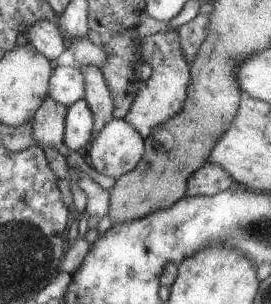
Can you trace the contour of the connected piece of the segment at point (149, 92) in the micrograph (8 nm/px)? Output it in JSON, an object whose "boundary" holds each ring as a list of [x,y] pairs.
{"boundary":[[[177,30],[158,31],[143,37],[141,42],[141,58],[151,65],[152,74],[145,81],[139,82],[136,98],[125,119],[137,128],[143,137],[148,138],[159,124],[181,112],[188,98],[193,76]]]}

